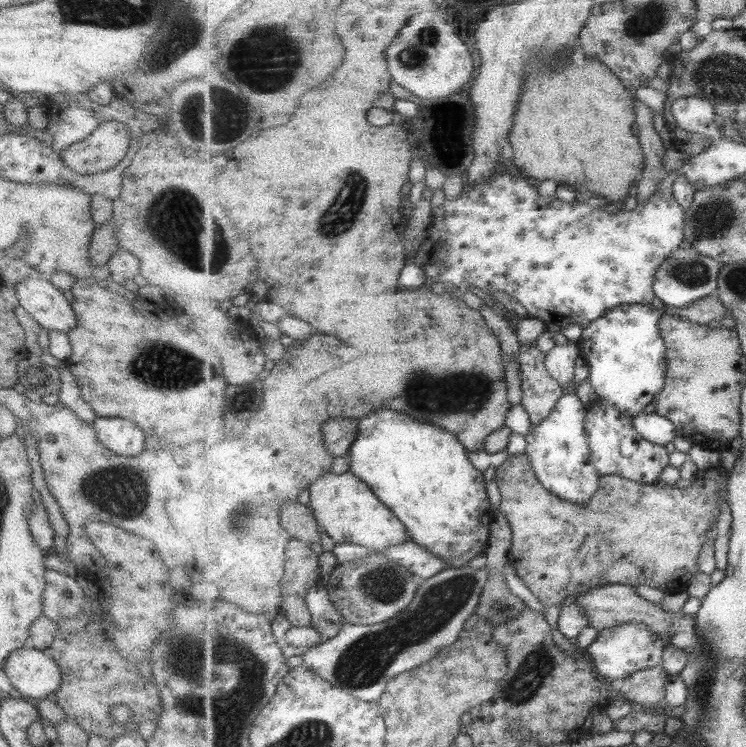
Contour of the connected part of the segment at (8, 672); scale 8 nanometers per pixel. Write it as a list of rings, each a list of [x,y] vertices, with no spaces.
[[[19,647],[3,660],[3,672],[21,696],[32,701],[56,693],[61,672],[51,657],[37,649]]]

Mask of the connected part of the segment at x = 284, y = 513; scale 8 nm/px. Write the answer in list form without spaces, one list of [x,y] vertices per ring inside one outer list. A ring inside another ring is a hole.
[[[287,500],[281,508],[281,522],[294,539],[307,543],[321,542],[322,531],[309,504]]]

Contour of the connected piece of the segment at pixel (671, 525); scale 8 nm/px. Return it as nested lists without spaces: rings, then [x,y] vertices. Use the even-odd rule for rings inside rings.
[[[526,452],[509,456],[496,469],[495,479],[502,492],[500,511],[509,519],[512,528],[511,564],[516,566],[519,576],[546,608],[566,604],[573,596],[589,588],[614,584],[632,587],[646,584],[667,595],[686,591],[691,579],[699,573],[699,552],[707,542],[711,519],[717,521],[720,495],[728,502],[729,490],[727,474],[723,474],[723,478],[697,479],[685,488],[643,484],[617,474],[602,475],[599,490],[591,501],[577,505],[542,485]]]

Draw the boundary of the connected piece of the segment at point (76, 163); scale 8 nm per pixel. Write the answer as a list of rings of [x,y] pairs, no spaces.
[[[116,121],[99,124],[92,134],[61,151],[63,164],[75,174],[93,174],[113,168],[129,148],[129,132]]]

